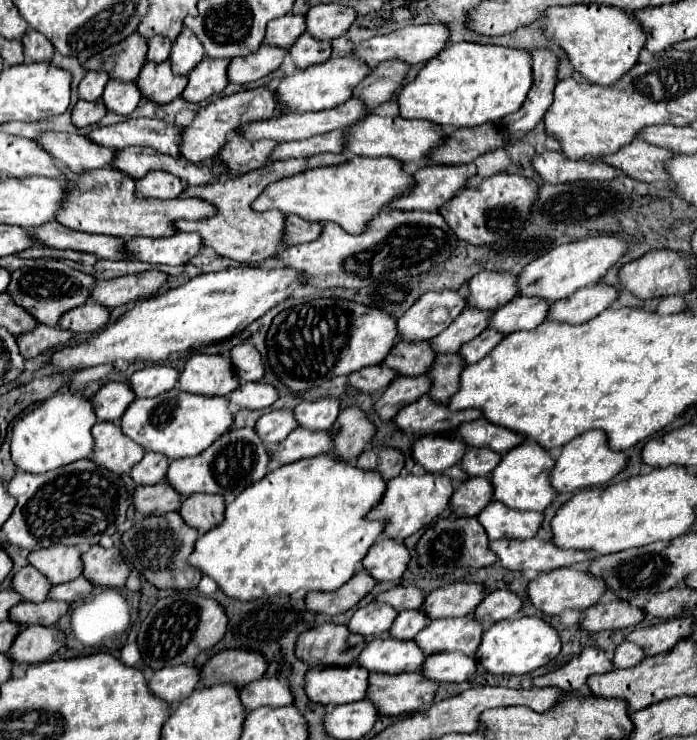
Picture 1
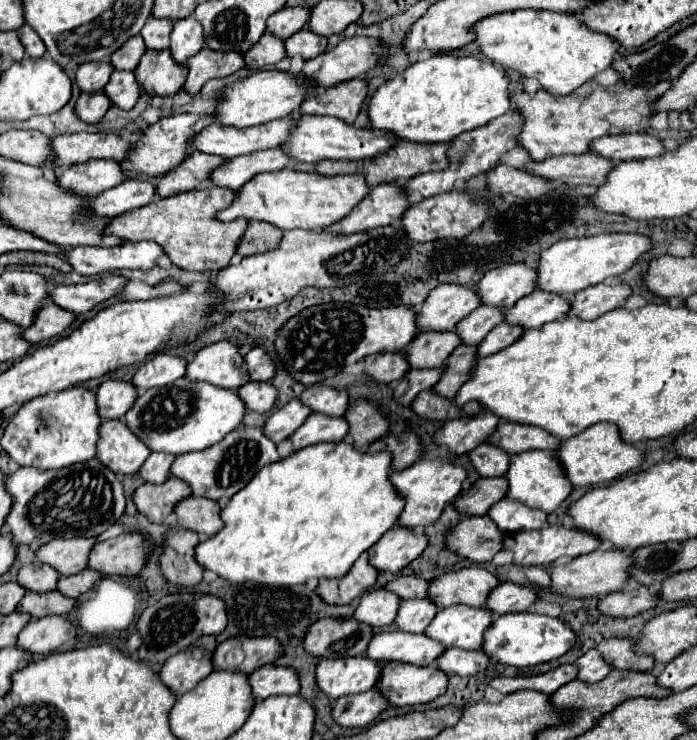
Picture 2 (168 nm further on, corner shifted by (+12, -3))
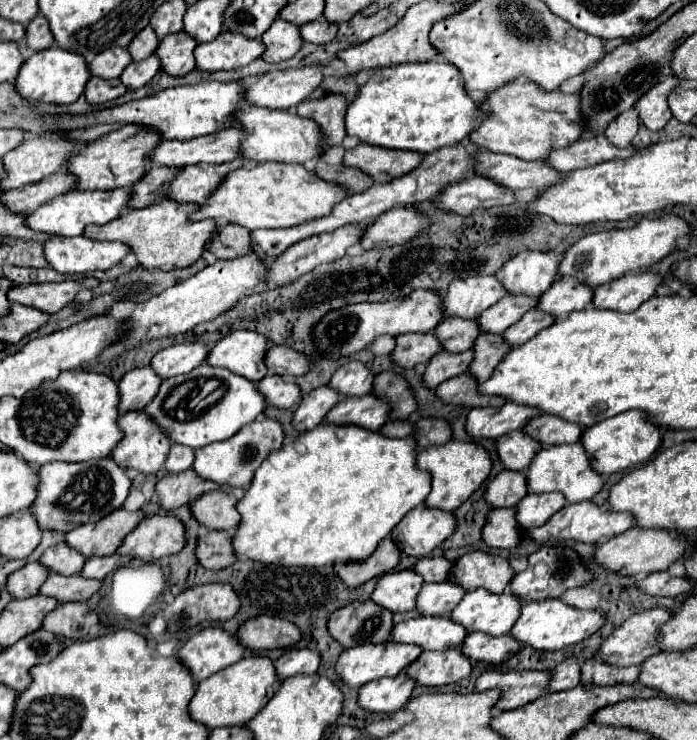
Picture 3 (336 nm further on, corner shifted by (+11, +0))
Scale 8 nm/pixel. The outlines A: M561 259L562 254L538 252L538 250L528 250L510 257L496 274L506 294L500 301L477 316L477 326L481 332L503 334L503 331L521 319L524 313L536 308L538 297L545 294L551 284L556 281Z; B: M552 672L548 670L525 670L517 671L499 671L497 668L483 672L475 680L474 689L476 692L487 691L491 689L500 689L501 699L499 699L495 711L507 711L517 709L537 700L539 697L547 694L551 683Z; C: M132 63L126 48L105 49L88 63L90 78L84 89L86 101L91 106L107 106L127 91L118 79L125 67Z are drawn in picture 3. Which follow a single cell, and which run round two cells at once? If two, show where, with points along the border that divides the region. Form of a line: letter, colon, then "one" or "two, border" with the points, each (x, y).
A: two, border (506, 293), (525, 294), (537, 298)
B: one
C: two, border (90, 77), (104, 78), (117, 78)

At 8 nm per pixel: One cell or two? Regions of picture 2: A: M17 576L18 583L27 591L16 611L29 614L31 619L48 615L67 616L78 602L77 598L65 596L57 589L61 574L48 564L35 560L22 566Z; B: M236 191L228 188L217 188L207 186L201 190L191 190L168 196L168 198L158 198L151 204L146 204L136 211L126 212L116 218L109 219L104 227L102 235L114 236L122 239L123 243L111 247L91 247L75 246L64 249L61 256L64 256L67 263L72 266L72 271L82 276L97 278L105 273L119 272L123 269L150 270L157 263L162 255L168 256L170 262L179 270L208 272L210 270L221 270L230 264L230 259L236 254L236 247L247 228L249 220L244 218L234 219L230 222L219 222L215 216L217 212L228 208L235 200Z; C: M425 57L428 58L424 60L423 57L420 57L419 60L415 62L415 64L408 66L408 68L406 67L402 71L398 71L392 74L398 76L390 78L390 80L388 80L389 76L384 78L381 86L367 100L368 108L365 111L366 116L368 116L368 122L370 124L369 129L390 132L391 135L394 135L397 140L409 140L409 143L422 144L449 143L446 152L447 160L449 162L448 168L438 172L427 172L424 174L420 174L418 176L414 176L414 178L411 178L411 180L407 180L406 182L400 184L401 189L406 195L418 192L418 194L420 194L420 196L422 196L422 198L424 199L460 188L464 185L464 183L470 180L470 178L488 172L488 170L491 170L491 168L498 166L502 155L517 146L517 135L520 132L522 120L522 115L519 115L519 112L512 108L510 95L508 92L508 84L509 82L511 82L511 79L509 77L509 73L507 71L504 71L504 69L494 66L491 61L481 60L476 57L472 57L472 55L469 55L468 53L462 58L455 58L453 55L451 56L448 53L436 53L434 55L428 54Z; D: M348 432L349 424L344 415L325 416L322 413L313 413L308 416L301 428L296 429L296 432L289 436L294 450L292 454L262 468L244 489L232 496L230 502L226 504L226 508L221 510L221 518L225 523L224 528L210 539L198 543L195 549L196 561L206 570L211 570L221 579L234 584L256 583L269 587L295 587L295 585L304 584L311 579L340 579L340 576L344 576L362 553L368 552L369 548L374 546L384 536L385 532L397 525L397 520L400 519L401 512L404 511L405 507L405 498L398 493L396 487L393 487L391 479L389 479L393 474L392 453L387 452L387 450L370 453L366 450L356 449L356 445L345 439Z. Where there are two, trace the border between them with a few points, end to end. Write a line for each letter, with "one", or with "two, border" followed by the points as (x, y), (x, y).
A: two, border (57, 589), (42, 591), (27, 591)
B: two, border (123, 241), (155, 241), (164, 253)
C: two, border (512, 108), (483, 125), (464, 131), (448, 142)
D: two, border (345, 439), (312, 443), (294, 451)

